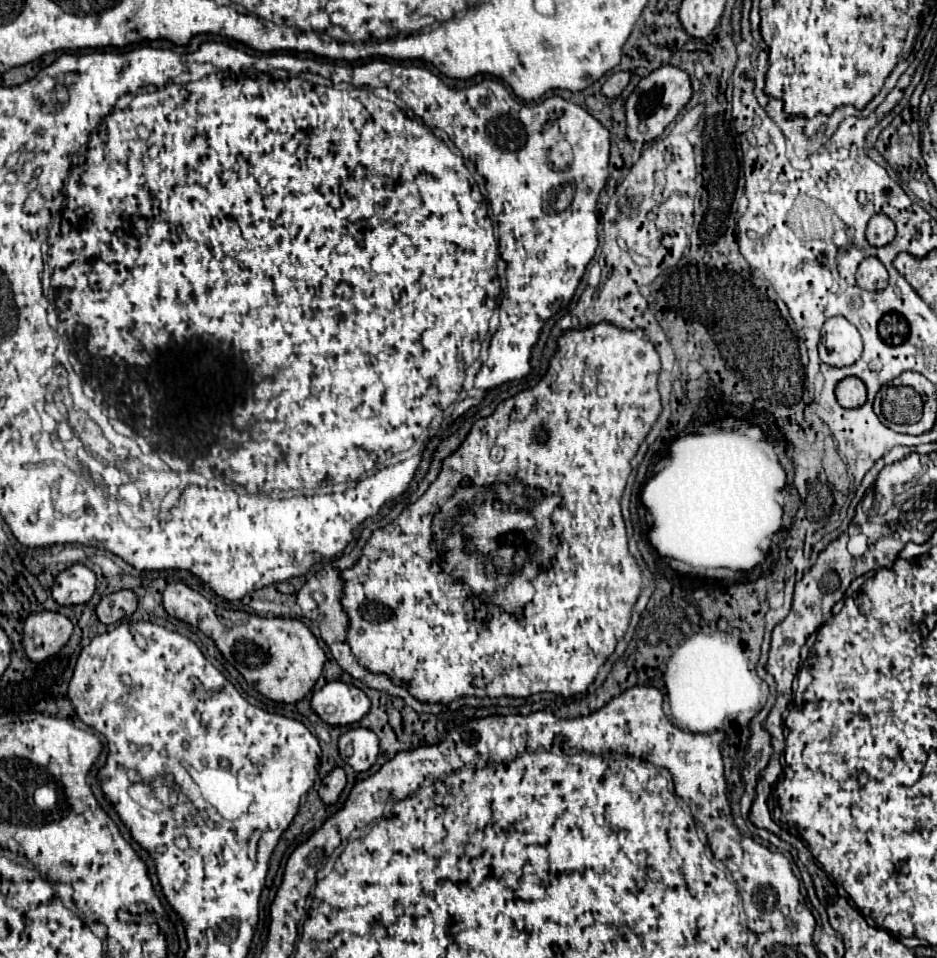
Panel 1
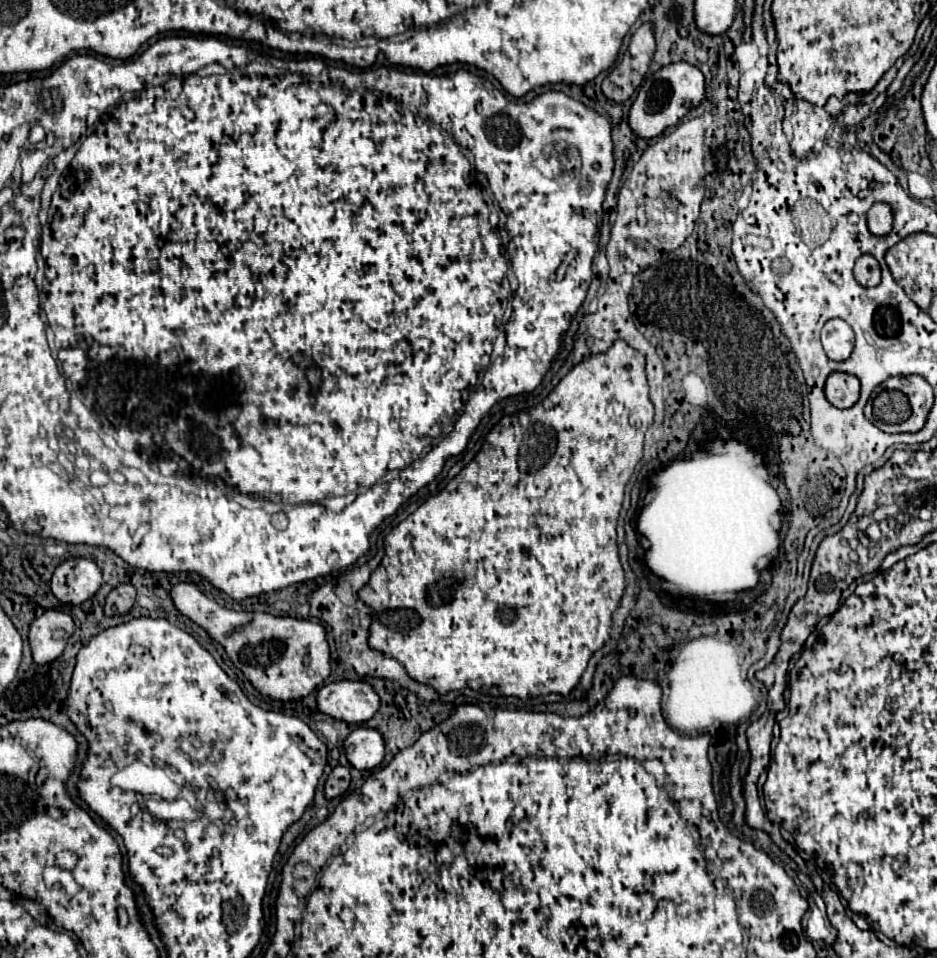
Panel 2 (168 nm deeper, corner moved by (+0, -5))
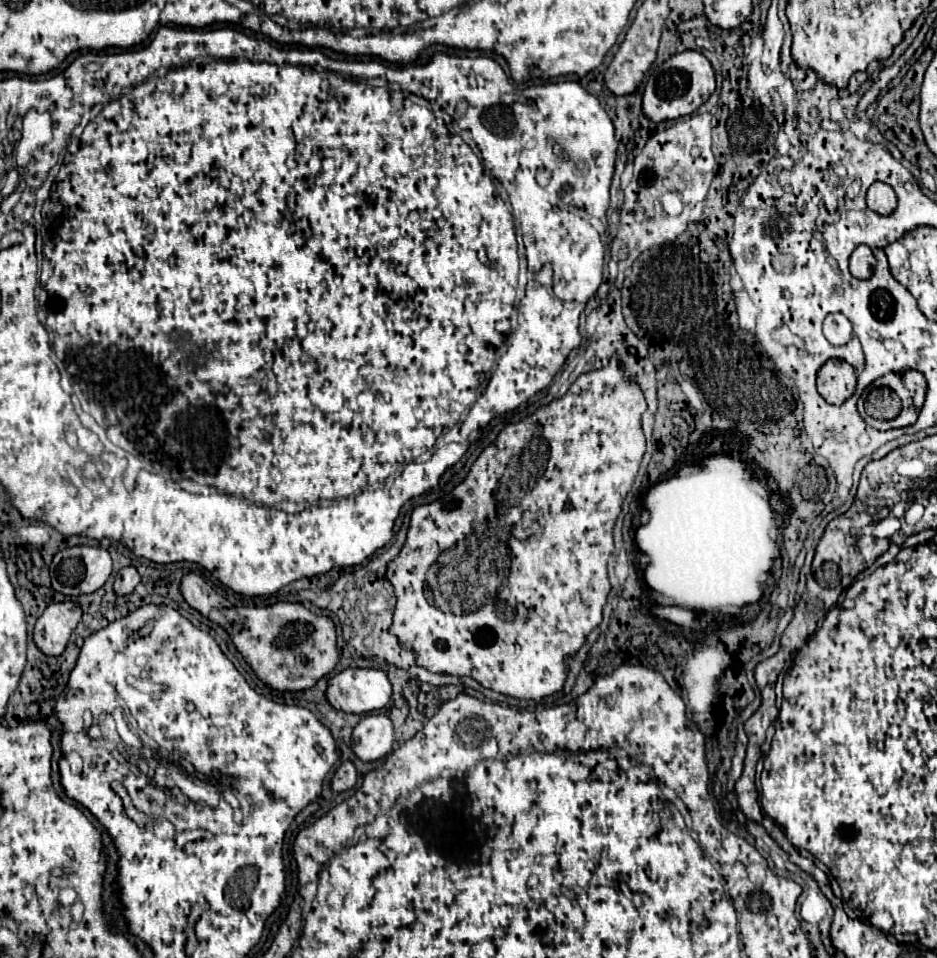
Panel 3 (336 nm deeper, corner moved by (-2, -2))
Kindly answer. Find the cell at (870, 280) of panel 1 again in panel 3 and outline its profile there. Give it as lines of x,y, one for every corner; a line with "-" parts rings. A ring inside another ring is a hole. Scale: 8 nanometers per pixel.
858,245
850,255
850,273
856,279
868,279
876,267
876,259
868,245

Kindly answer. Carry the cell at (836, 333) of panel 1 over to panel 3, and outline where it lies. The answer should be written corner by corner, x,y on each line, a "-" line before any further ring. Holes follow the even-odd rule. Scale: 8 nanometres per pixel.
830,313
824,319
824,337
832,345
844,345
852,339
852,325
842,313

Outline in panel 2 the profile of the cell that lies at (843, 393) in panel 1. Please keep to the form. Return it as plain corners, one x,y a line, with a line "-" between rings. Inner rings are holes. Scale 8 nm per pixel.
834,372
826,380
826,398
836,408
850,408
860,398
860,380
852,374

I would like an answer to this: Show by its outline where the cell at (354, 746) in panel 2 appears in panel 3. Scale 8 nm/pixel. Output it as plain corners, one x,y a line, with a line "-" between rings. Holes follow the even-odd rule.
366,715
352,733
352,749
362,761
376,761
392,751
394,729
386,715

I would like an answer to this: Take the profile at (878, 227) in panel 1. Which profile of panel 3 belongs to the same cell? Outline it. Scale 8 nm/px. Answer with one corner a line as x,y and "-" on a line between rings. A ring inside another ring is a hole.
876,181
868,187
866,203
868,203
868,209
872,209
880,215
890,215
892,209
896,207
896,193
888,183

